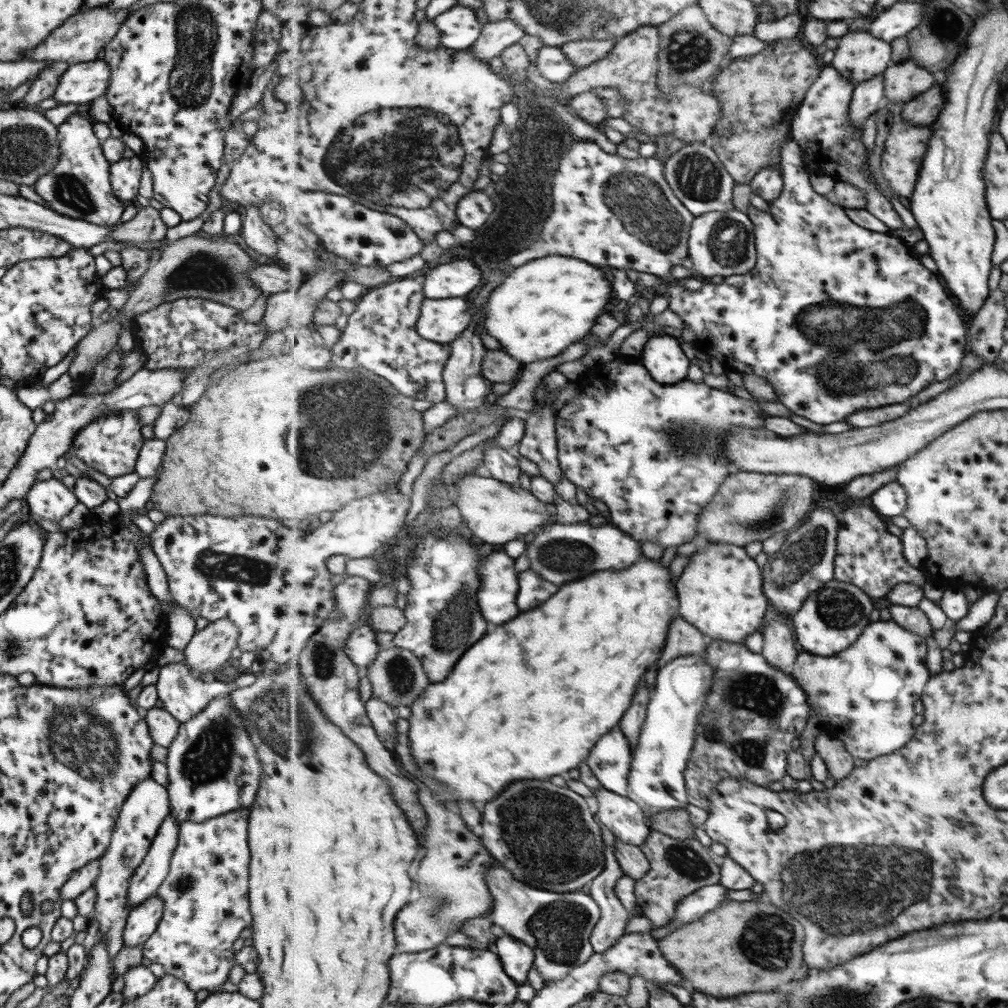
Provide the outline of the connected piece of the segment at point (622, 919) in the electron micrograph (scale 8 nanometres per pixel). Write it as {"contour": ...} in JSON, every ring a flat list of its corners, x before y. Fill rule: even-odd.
{"contour":[[603,824,601,825,606,847,606,851,604,852,606,854,606,867,597,878,592,880,590,884,590,894,599,903,602,910,601,920,597,923,597,926,592,932,592,945,594,946,595,952,601,954,602,957,606,957,614,951,616,942,625,935,627,922,629,922,629,918,633,914,625,908,625,905,621,902,621,899,616,893,618,880,621,880,621,877,624,875,624,870,616,855,615,843,617,843,617,838,615,834,609,830,610,828,607,828,607,826]]}

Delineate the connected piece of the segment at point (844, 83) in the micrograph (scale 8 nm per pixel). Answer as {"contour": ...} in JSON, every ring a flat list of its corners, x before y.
{"contour":[[832,64,825,66,820,77,808,90,808,96,801,103,800,110,792,122,792,136,804,150,804,161,814,175,827,175,838,182,848,182,868,195,866,210,879,219,889,229,905,228,901,216,897,214,891,200,885,198,875,181,865,172,867,148,863,144,863,130,850,125,850,110,856,86]]}

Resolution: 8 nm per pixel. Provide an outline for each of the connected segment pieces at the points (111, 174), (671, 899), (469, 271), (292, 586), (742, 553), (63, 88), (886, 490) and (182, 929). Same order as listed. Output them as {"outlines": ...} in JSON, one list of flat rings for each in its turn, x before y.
{"outlines":[[[123,156,112,162,108,168,108,179,112,193,119,200,131,200,138,194,138,184,142,173,142,162,139,156]],[[653,830,651,837,641,848,651,861,652,869,636,882,638,912,651,920,654,932,673,920,677,905,683,898,704,886,721,883,721,863,697,838,680,840]],[[445,260,421,276,425,297,429,299,469,296,481,278,481,270,469,260]],[[394,484,389,490,380,490,377,494,366,496,359,500,355,500,353,503,349,503,334,513,331,519,325,519,321,525,321,528,315,529,313,532,308,533,300,527,292,529,291,527,281,524,279,520,268,519,265,517,256,517,243,515,240,517,224,517,221,515,180,515,177,517,165,517,163,522,156,524,153,531,148,534,148,540,150,540,150,549,157,557,158,563,161,565,165,578,167,581,168,591,174,602,181,608,184,608,191,618,205,618,208,621,216,621,220,618,228,618,233,621,233,624,237,627,238,637,236,640,236,646,241,650,254,652,257,658,265,661,270,667,293,665,299,663,300,654,304,651,309,641,317,634,324,625,327,616,333,612,333,608,336,606,336,586,333,586,331,582,331,571,328,569,327,560,330,556,336,554,344,554,348,558,367,558,373,556,379,548,383,548,385,544,393,543,401,534,403,534,401,528,405,524,405,516,411,508,411,500,407,493,403,493,403,489]],[[709,541,708,547,703,547,691,555,687,570,683,570,681,580,677,582,679,606,681,606,679,616,694,624,710,640,743,644,747,637,763,630,761,624,765,622,767,608,772,608,771,602,767,602,768,596,763,594,763,571,764,569,757,566,757,562,748,553,746,547]],[[101,59,68,65,58,78,52,98,59,105,73,103,85,106,104,94,109,77,109,67]],[[899,481,890,482,872,494,872,508,886,519,901,516,908,509,907,494,907,489]],[[248,807,232,810,231,812,220,814,219,816,208,818,203,822,182,822,178,825,177,829,177,845,173,849,170,863,168,866,168,873,163,879,163,882,157,887,156,895,161,898,164,904,164,909,155,927,155,930,149,935,149,938,143,942,140,947,142,950,142,956,148,958,150,962,157,962,161,964,165,975,174,976,178,980,181,980,185,986,192,990,194,993,198,990,207,990,209,993,217,992,221,985,225,983,227,974,231,968,233,968,233,955,234,951,233,941,237,940,239,932,243,928,251,926,251,913,249,912,248,905,248,862,250,861,250,852,247,846,247,817,250,812]]]}

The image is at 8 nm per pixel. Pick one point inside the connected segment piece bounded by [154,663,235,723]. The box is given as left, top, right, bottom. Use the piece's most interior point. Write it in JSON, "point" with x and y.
{"point":[182,695]}

